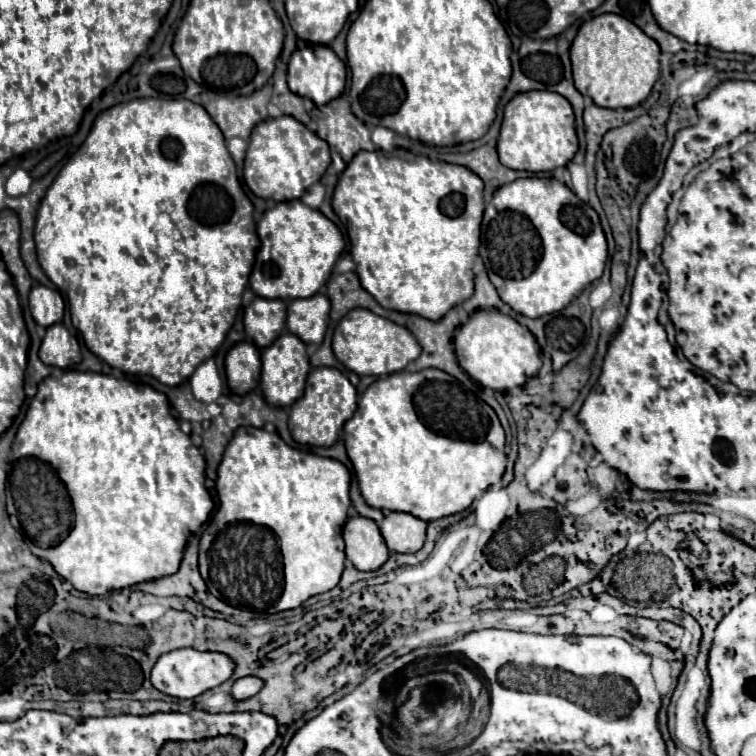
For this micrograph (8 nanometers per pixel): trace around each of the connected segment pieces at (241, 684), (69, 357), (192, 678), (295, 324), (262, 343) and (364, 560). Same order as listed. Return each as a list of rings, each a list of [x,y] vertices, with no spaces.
[[[247,676],[247,678],[241,678],[241,680],[237,680],[237,682],[233,684],[231,694],[233,694],[235,700],[247,700],[247,698],[255,696],[261,688],[263,688],[261,680],[257,680],[255,676]]]
[[[62,323],[53,324],[53,328],[47,328],[47,334],[39,348],[39,358],[47,366],[57,368],[71,368],[81,362],[81,352],[78,352],[70,332]]]
[[[179,648],[159,656],[159,660],[151,670],[151,684],[167,696],[187,700],[223,684],[225,680],[231,678],[231,674],[233,674],[233,662],[229,660],[229,656],[221,656],[219,652],[199,652],[193,648]]]
[[[323,294],[289,302],[287,330],[305,344],[321,344],[329,318],[329,300]]]
[[[255,298],[245,308],[245,332],[257,348],[267,348],[285,330],[285,302]]]
[[[349,518],[343,528],[343,540],[347,560],[351,560],[357,570],[377,570],[389,558],[379,526],[369,518]]]

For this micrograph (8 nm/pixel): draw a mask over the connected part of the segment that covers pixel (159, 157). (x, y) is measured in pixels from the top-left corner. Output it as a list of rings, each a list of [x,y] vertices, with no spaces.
[[[137,98],[137,100],[131,100],[131,102],[123,102],[123,104],[115,104],[111,108],[107,108],[93,124],[89,136],[85,138],[85,142],[81,144],[81,148],[75,152],[75,156],[65,164],[65,168],[59,172],[59,176],[55,178],[55,182],[49,186],[49,192],[45,194],[45,198],[41,200],[41,206],[39,206],[39,214],[37,214],[37,226],[35,226],[35,244],[37,244],[37,258],[39,258],[39,264],[41,268],[45,270],[45,274],[49,276],[49,280],[67,296],[69,300],[69,312],[71,312],[71,322],[73,326],[83,334],[83,340],[87,344],[87,348],[99,356],[101,360],[105,360],[111,368],[117,368],[125,374],[149,374],[153,378],[157,378],[159,382],[167,384],[167,386],[177,386],[181,384],[183,380],[187,380],[193,370],[205,362],[207,358],[211,358],[219,346],[223,344],[229,328],[233,326],[235,322],[235,316],[237,316],[237,310],[241,306],[241,296],[243,296],[243,290],[245,286],[249,284],[249,274],[251,274],[251,268],[253,268],[253,262],[255,262],[255,254],[259,250],[259,236],[257,236],[257,230],[255,230],[255,220],[253,220],[253,204],[249,200],[249,196],[245,194],[239,178],[237,178],[237,168],[235,168],[235,162],[231,158],[231,154],[227,152],[227,146],[225,146],[225,138],[221,134],[221,130],[217,128],[217,124],[213,124],[211,116],[205,112],[203,106],[191,102],[191,100],[161,100],[161,98]]]

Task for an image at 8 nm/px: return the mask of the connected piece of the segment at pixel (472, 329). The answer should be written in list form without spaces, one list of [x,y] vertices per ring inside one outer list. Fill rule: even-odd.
[[[477,310],[471,314],[471,318],[457,328],[453,344],[459,366],[475,382],[491,390],[505,392],[515,386],[523,386],[541,368],[539,344],[535,336],[525,326],[497,310]]]

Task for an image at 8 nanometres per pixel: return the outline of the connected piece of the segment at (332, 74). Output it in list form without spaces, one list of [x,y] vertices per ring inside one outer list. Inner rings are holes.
[[[319,44],[299,46],[289,60],[289,72],[287,72],[289,90],[297,96],[313,100],[317,106],[323,106],[329,100],[337,98],[345,88],[345,78],[347,78],[345,64],[329,46],[319,46]]]

